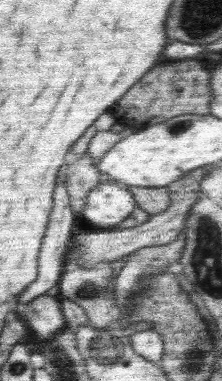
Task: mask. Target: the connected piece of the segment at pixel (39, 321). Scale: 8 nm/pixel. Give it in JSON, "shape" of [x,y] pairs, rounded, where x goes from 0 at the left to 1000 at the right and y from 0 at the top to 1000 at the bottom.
{"shape":[[[212,772],[167,777],[131,798],[81,803],[77,819],[95,819],[86,835],[113,843],[176,892],[248,887],[248,877],[311,853],[279,822],[266,780]]]}

